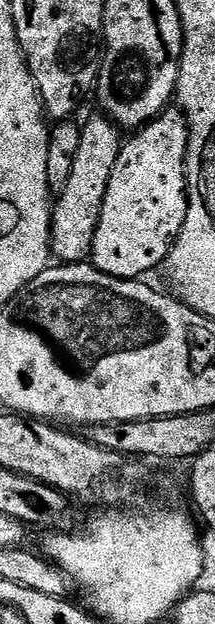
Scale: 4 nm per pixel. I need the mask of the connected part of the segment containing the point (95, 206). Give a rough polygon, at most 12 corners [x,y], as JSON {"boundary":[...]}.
{"boundary":[[107,116],[83,121],[66,190],[52,205],[50,251],[92,255],[122,143]]}

